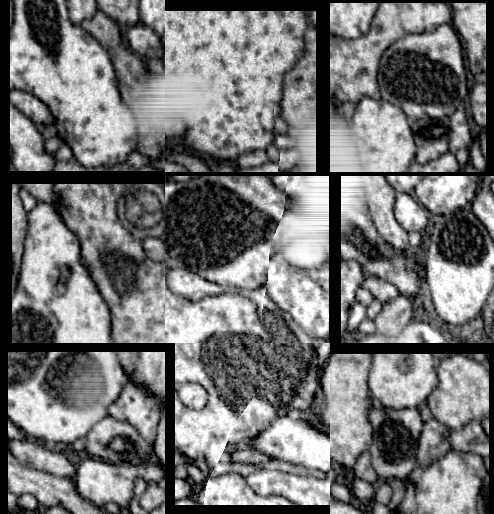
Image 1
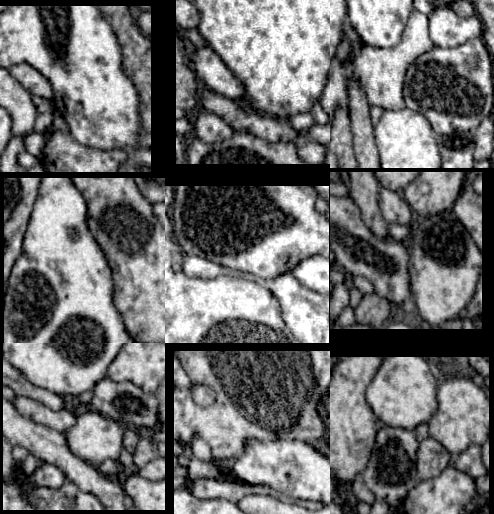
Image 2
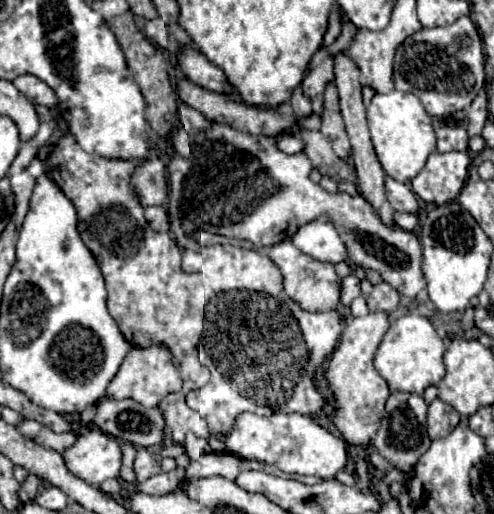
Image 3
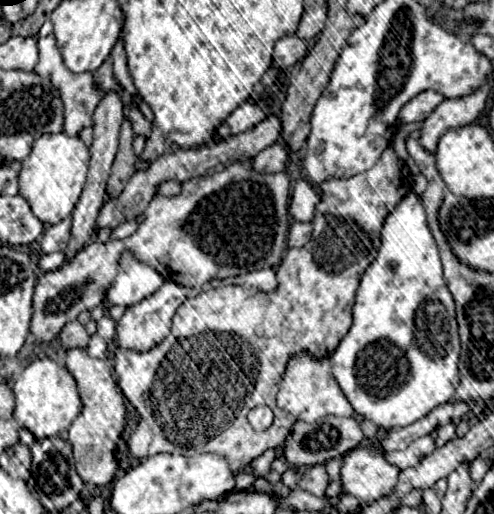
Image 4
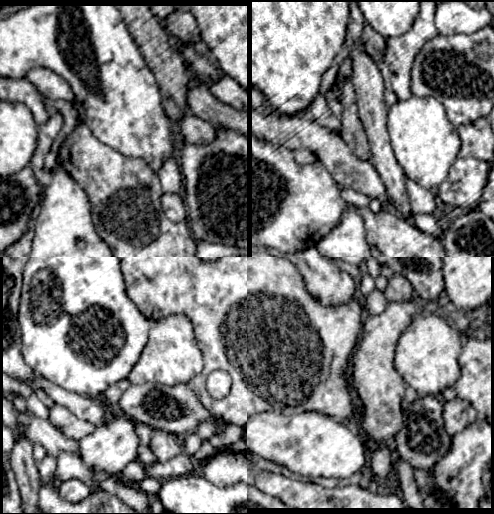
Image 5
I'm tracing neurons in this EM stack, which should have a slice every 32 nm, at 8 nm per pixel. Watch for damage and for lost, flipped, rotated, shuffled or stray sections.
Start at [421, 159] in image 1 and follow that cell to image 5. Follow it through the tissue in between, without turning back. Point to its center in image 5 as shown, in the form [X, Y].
[477, 141]

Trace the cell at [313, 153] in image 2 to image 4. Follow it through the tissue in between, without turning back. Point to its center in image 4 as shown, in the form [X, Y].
[168, 188]

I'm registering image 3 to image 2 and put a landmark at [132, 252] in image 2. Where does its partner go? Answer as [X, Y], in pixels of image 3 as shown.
[125, 258]

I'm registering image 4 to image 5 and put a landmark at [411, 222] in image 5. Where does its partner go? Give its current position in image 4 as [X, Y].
[67, 257]

